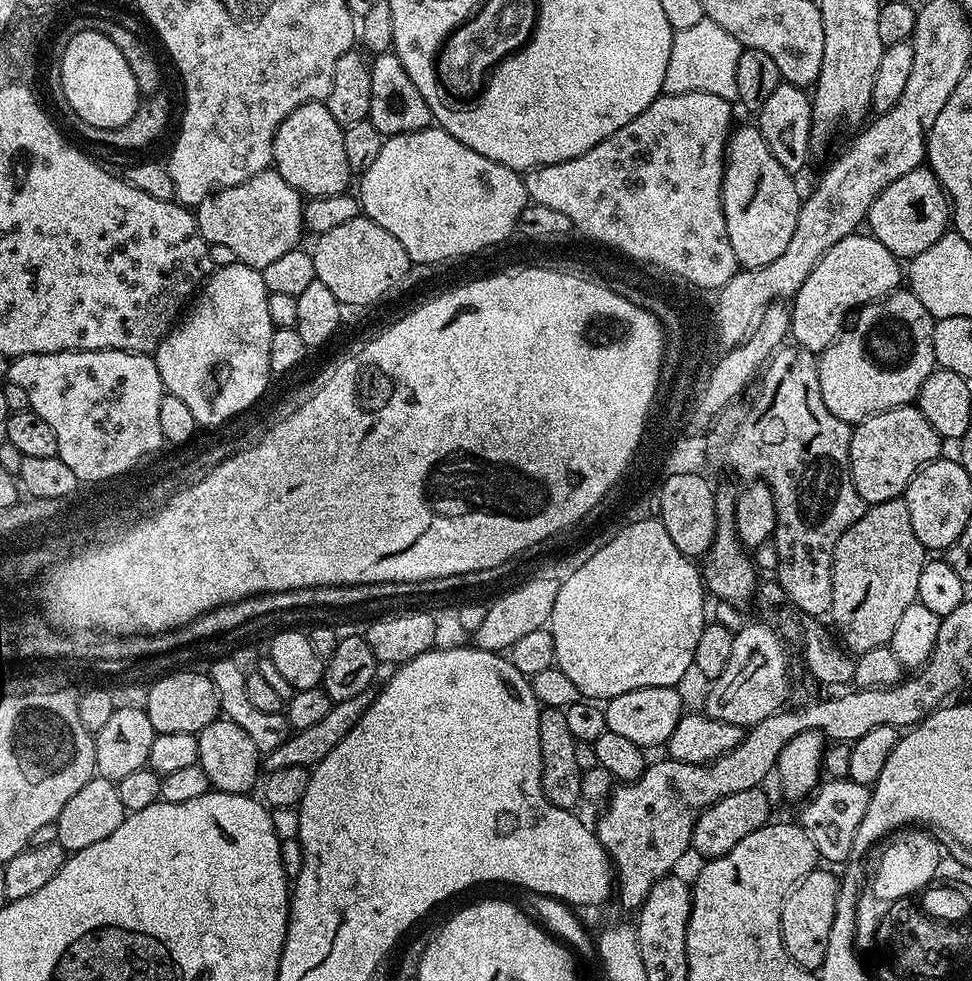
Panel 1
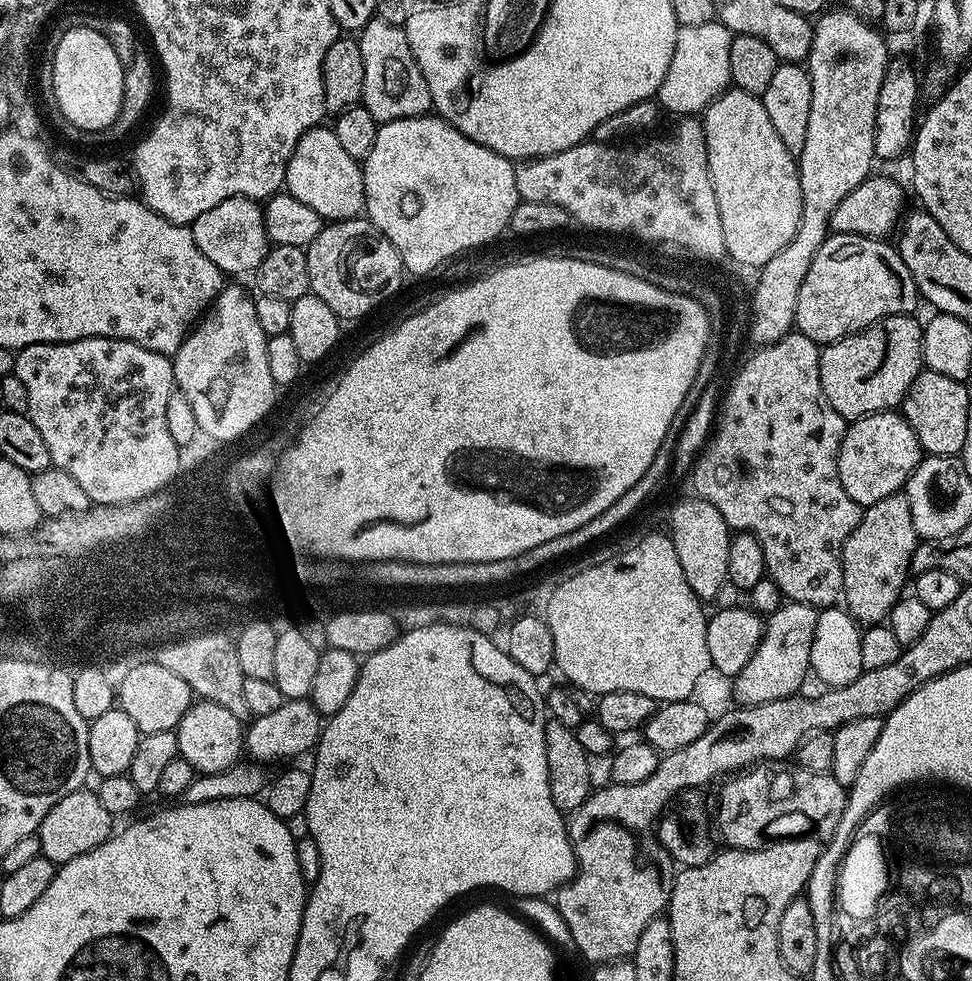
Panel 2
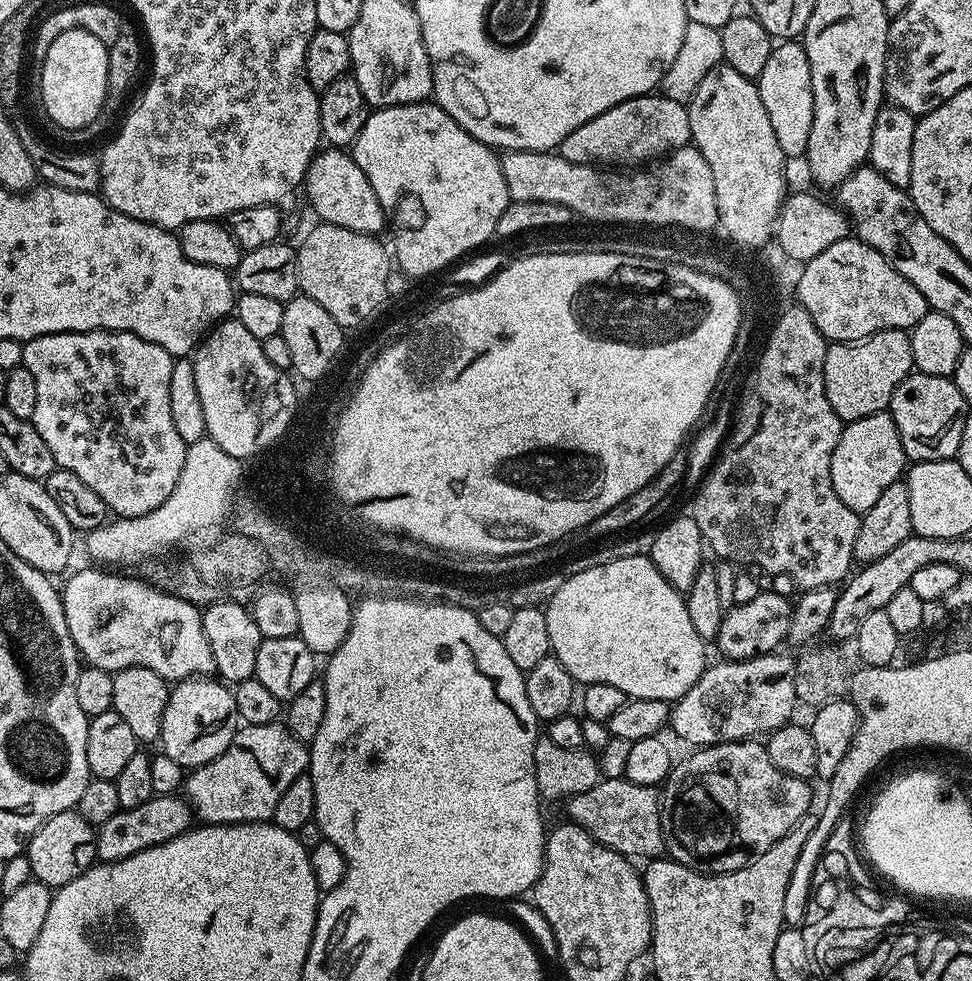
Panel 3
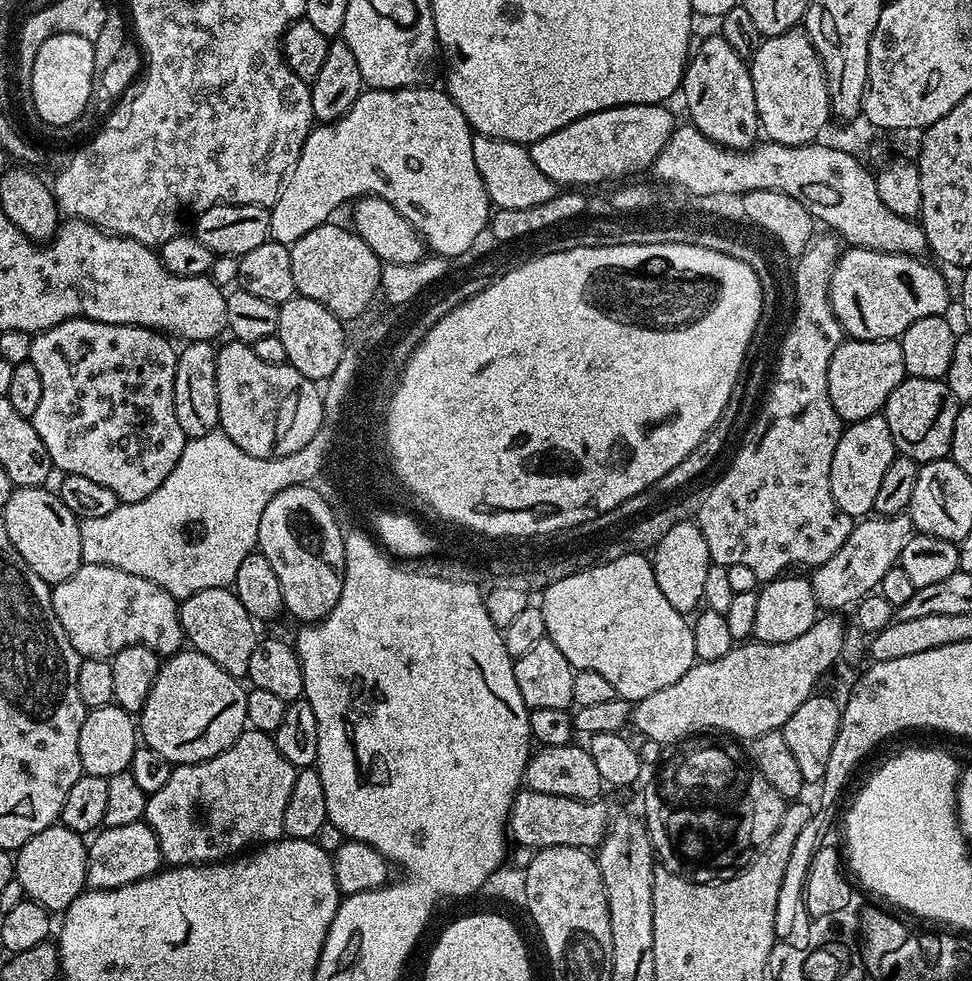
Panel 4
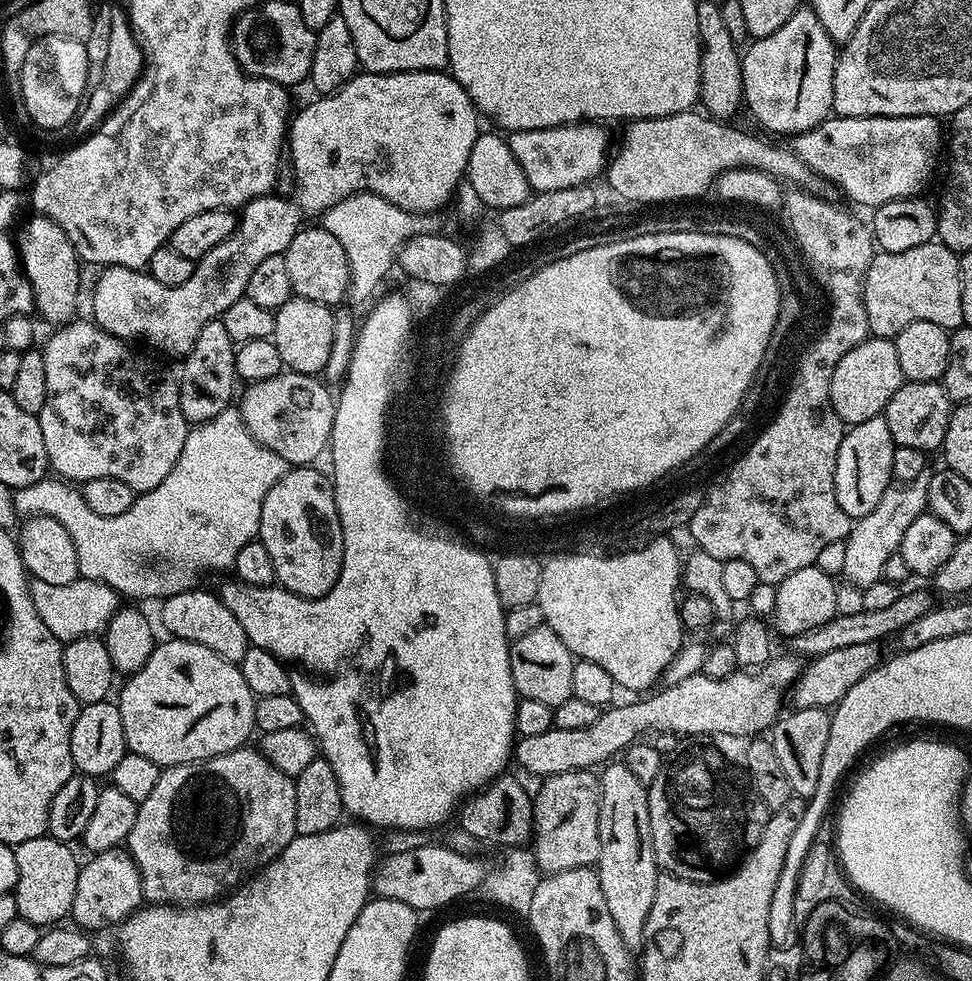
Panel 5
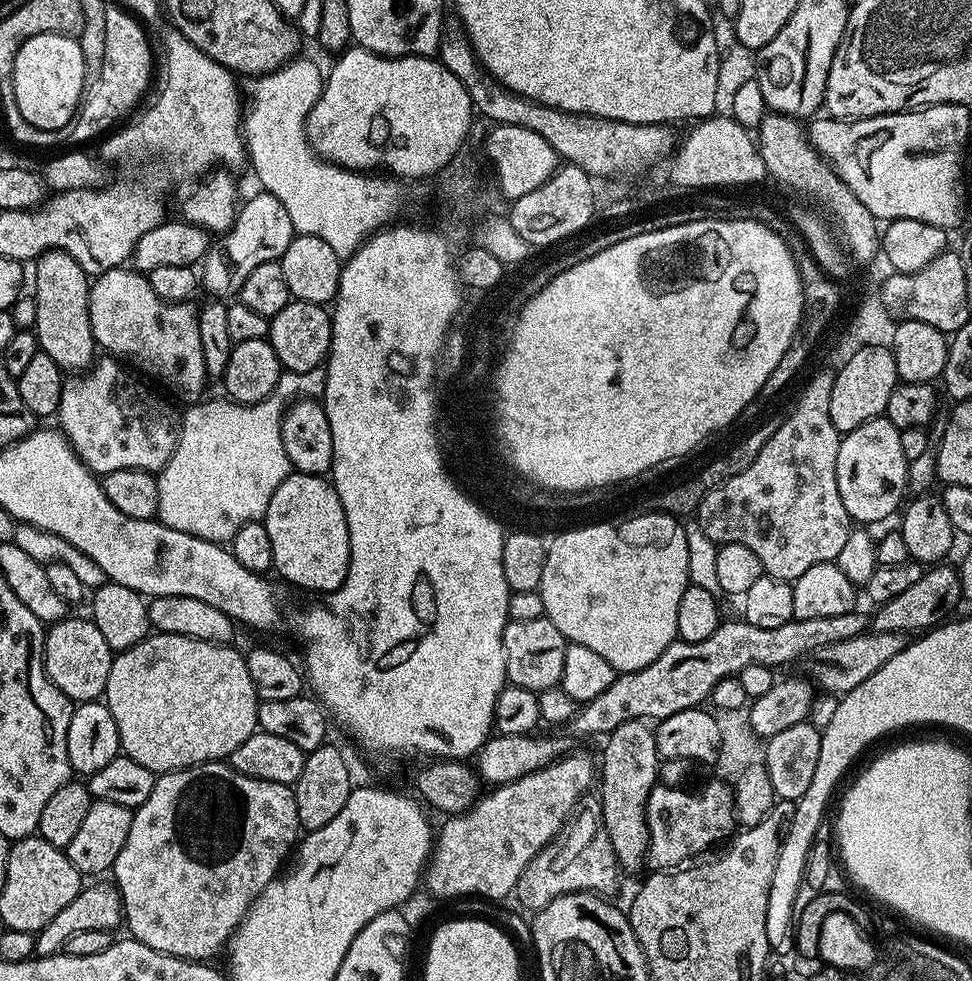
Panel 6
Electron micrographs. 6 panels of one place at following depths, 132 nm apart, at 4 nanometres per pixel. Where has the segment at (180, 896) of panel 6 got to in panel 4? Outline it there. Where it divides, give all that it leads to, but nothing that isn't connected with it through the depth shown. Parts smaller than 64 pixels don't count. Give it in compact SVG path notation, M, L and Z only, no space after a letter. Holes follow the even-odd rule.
M255 730L241 732L226 751L214 758L173 767L166 786L149 795L143 819L158 838L163 863L215 864L253 846L281 839L282 818L297 771L282 758L269 733Z

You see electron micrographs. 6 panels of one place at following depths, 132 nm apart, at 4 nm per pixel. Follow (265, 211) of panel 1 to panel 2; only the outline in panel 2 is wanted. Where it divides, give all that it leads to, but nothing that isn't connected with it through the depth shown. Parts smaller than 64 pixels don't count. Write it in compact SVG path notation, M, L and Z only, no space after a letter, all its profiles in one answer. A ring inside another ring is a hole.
M235 196L226 198L226 202L218 202L214 210L198 214L198 218L190 227L194 234L194 246L198 246L198 250L202 250L202 254L210 258L210 262L214 262L214 266L218 266L218 270L225 274L255 273L270 247L264 229L264 209L257 201L247 200L245 196Z

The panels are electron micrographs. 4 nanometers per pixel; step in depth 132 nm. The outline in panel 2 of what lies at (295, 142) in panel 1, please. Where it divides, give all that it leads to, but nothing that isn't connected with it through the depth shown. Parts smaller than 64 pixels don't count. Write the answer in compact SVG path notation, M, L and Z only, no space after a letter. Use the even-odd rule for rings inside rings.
M324 127L311 128L298 138L298 146L294 146L294 154L290 154L290 162L286 166L284 188L287 195L310 206L310 210L317 212L325 222L357 219L366 208L363 167L346 154L335 131Z

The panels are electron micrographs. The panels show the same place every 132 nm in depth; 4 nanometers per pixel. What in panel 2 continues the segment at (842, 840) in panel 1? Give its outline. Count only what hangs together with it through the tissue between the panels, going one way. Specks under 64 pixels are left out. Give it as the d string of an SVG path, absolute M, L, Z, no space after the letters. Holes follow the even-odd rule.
M788 760L761 762L743 774L725 779L720 786L720 805L714 808L714 828L718 836L720 831L728 848L741 848L743 844L761 847L773 839L772 823L783 816L801 816L812 824L824 820L825 833L830 834L838 826L838 818L842 818L848 797L846 789L829 773L811 772Z

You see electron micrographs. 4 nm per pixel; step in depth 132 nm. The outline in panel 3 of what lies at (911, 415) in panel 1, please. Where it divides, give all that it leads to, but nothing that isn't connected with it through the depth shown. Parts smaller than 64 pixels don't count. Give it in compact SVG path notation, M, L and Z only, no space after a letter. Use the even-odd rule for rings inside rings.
M885 410L866 418L847 421L841 427L838 446L830 458L830 482L834 482L834 494L850 506L850 510L865 513L882 498L882 490L901 479L906 472L906 457L902 450L902 438L898 438L898 426L894 426L891 412Z

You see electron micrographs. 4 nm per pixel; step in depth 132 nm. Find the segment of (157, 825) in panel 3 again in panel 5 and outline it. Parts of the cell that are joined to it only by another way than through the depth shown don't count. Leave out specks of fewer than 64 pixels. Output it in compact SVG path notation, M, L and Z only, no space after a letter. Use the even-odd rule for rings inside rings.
M123 847L111 848L105 852L97 852L89 855L80 866L78 874L78 887L74 889L74 902L70 920L75 927L81 930L93 930L92 928L108 928L124 923L127 916L131 916L137 908L145 903L142 890L142 878L138 866L132 861L132 856Z

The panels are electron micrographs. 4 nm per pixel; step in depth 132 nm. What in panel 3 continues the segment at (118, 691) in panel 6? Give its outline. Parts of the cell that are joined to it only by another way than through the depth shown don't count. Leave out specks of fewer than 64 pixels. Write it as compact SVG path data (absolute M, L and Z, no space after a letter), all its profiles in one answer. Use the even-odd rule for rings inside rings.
M188 676L169 691L162 714L159 747L163 755L174 758L181 768L200 768L218 758L230 746L238 731L236 694L227 683L207 676ZM220 683L220 684L219 684ZM228 687L228 688L227 688Z

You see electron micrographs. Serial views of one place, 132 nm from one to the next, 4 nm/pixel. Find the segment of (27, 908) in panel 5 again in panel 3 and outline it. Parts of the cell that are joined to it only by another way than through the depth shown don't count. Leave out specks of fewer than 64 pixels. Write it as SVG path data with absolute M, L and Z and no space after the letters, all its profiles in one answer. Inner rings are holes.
M75 810L54 814L28 839L26 855L35 879L53 890L66 886L91 868L97 859L94 826Z

